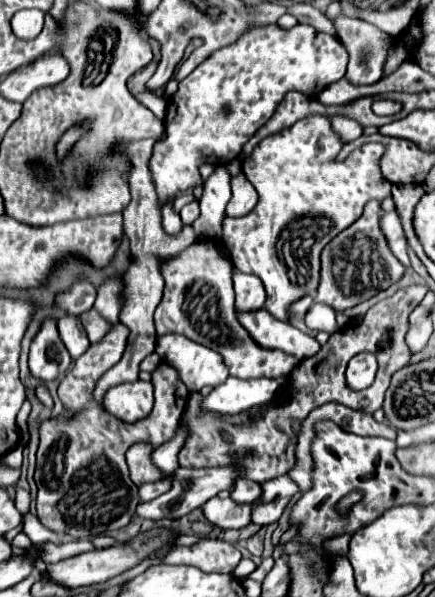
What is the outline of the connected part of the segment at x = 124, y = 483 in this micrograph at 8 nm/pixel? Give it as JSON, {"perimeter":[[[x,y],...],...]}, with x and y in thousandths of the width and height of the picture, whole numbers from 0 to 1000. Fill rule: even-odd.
{"perimeter":[[[264,543],[232,573],[218,573],[200,583],[191,596],[172,603],[163,623],[154,623],[136,643],[136,667],[149,680],[177,687],[182,700],[172,707],[140,707],[140,700],[103,704],[90,717],[94,744],[85,754],[85,787],[80,807],[90,817],[85,827],[85,868],[94,878],[122,891],[140,891],[168,901],[214,901],[241,888],[274,888],[310,864],[310,848],[320,844],[315,814],[301,807],[287,757],[301,744],[379,744],[402,734],[411,704],[430,680],[434,653],[411,640],[411,630],[393,613],[368,610],[349,625],[356,680],[347,693],[320,707],[292,710],[269,704],[260,693],[218,680],[209,673],[209,653],[218,640],[274,606],[287,570],[297,563],[292,546]],[[145,834],[145,864],[136,858],[136,841]]]}

